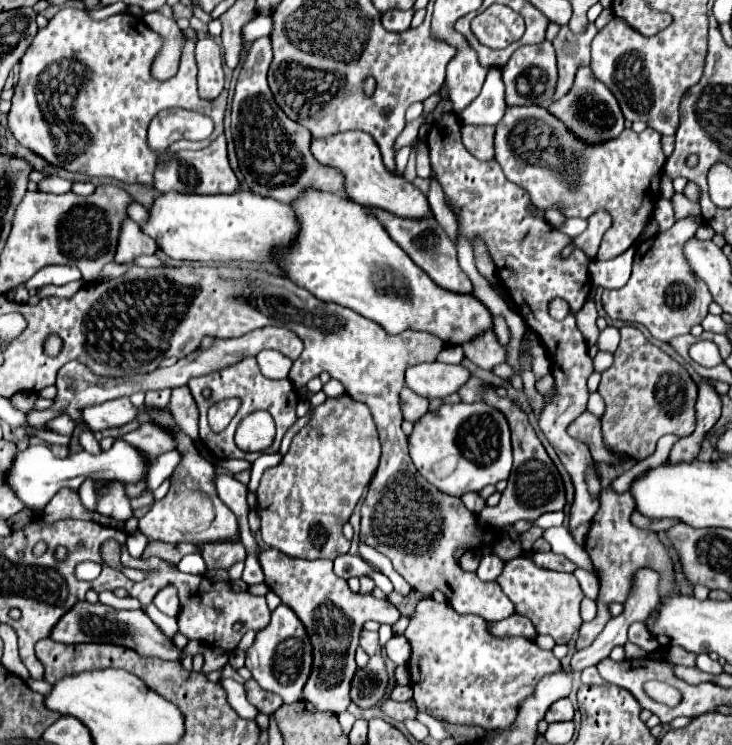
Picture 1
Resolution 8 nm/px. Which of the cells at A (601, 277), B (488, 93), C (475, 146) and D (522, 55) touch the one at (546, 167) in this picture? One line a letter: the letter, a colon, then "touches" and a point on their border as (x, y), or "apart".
A: touches (615, 257)
B: touches (503, 115)
C: touches (493, 142)
D: touches (522, 105)

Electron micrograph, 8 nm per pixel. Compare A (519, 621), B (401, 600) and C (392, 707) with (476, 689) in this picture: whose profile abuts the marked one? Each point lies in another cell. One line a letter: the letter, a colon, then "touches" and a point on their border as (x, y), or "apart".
A: touches (507, 635)
B: touches (416, 606)
C: touches (415, 705)

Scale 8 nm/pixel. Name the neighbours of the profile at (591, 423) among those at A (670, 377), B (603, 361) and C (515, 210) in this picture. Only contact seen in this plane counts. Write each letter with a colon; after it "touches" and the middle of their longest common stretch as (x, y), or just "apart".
A: touches (605, 445)
B: apart
C: touches (579, 439)

